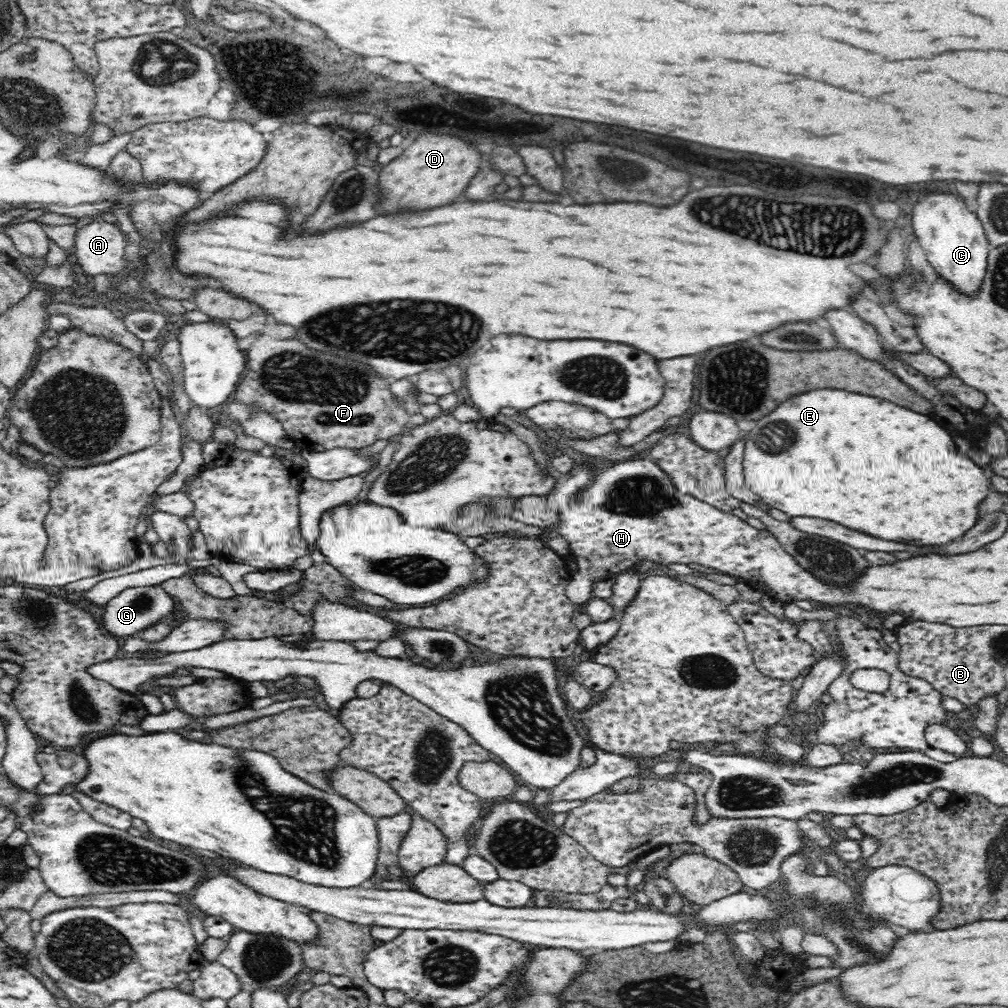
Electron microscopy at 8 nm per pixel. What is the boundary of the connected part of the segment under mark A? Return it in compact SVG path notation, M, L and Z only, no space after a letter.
M88 222L86 226L79 227L75 236L76 257L84 274L118 274L127 265L124 260L124 234L120 232L118 224L114 222Z

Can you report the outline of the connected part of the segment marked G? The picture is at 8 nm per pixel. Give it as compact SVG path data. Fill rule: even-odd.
M160 585L126 588L109 600L98 613L98 621L103 631L114 638L134 638L140 632L172 619L176 612L174 597Z

